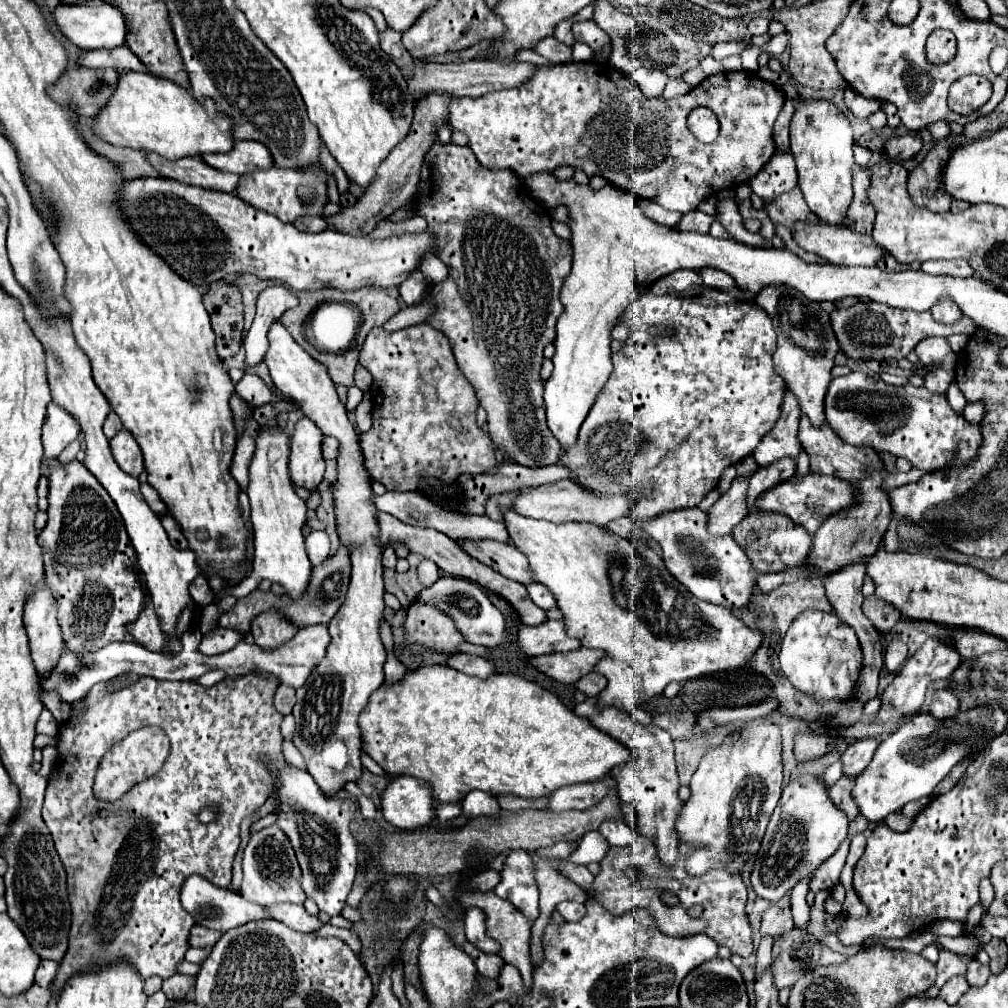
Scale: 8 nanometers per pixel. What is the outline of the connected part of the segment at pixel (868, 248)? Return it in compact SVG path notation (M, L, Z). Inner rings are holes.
M818 223L818 225L796 225L792 231L794 241L810 253L816 253L820 257L826 257L830 263L834 265L850 265L850 267L874 267L878 265L878 261L886 255L886 249L878 247L876 241L872 239L872 235L864 235L864 233L856 233L850 231L846 227L836 227L836 225L828 225L828 223Z

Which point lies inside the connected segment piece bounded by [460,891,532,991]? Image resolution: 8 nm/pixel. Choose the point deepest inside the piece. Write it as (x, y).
(508, 926)

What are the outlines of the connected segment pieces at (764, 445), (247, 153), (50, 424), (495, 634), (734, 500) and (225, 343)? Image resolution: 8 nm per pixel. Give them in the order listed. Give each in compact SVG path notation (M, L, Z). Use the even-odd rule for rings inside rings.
M788 391L784 397L782 415L778 423L770 433L766 433L766 437L762 437L758 449L754 449L752 453L758 467L766 467L782 459L794 459L794 461L798 459L798 453L802 449L798 441L798 421L800 421L800 407L796 397Z
M236 141L234 149L230 153L224 153L224 155L214 153L214 155L202 157L202 159L214 169L238 173L238 175L274 167L270 151L260 141Z
M54 401L48 405L48 415L42 427L42 443L44 443L44 465L50 459L58 457L66 445L70 445L80 433L78 421L66 413L66 409L58 407Z
M440 577L434 585L422 589L418 595L420 601L432 601L440 611L450 615L458 627L458 631L466 637L468 643L498 647L506 643L506 623L502 613L488 601L486 593L468 579L454 579L454 577Z
M736 477L732 481L732 487L728 493L724 493L710 509L710 533L730 533L748 513L746 507L746 489L748 489L748 477Z
M214 283L204 295L204 307L210 315L216 335L216 353L220 359L232 357L242 345L242 297L236 285Z

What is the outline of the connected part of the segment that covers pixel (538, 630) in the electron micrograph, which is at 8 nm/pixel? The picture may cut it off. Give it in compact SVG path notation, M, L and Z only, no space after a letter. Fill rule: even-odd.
M544 621L538 627L520 625L518 645L526 655L550 655L550 653L568 653L580 649L580 641L568 637L564 621Z

